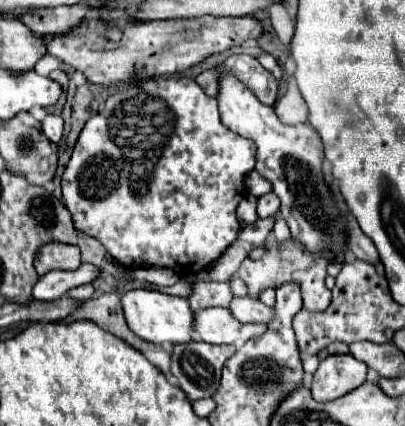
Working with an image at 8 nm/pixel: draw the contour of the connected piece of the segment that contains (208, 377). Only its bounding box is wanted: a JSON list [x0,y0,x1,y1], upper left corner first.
[171,343,233,401]

